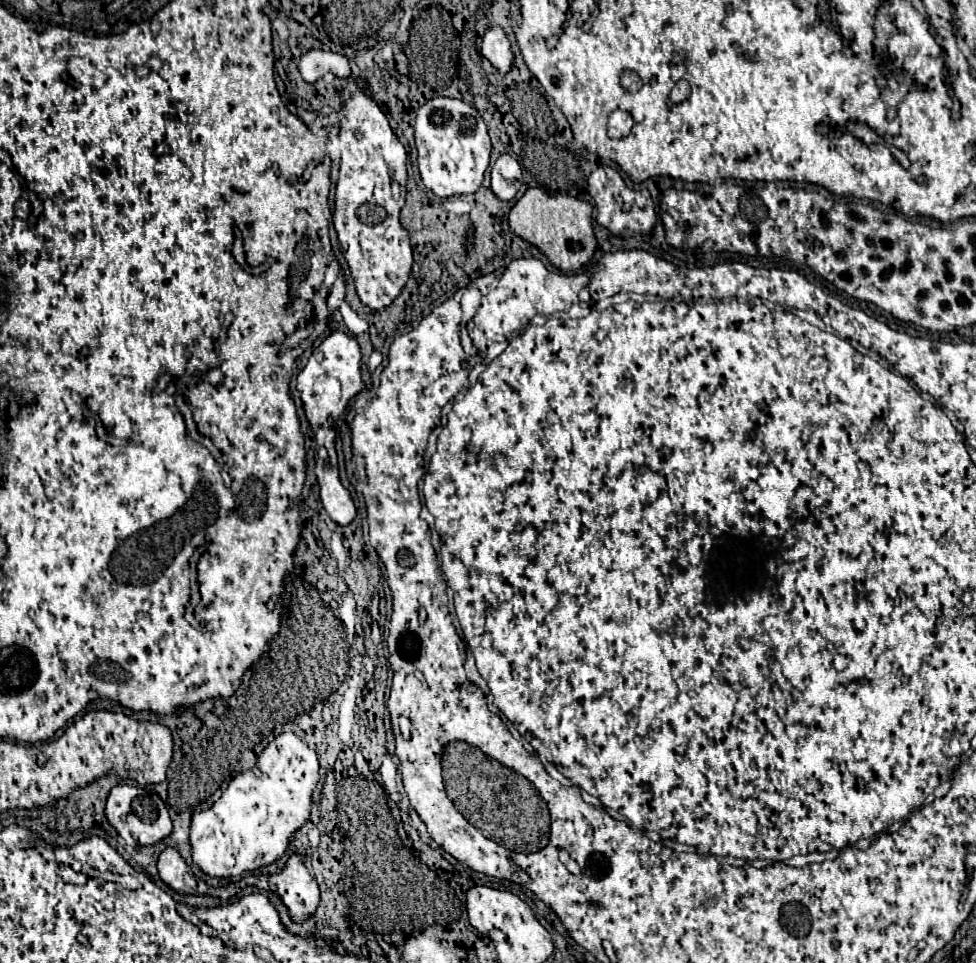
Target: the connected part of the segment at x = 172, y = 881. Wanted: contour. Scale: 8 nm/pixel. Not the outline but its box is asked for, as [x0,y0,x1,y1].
[157,847,187,893]

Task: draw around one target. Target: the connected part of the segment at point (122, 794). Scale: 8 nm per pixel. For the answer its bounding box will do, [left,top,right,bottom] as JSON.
[105,783,173,847]

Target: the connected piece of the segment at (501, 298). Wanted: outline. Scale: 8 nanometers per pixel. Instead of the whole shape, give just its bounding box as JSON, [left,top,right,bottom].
[467,257,579,341]

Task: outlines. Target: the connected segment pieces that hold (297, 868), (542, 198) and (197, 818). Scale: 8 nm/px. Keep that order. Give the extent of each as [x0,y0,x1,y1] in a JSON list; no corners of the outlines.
[[269,851,319,923],[509,189,597,273],[191,731,319,877]]

